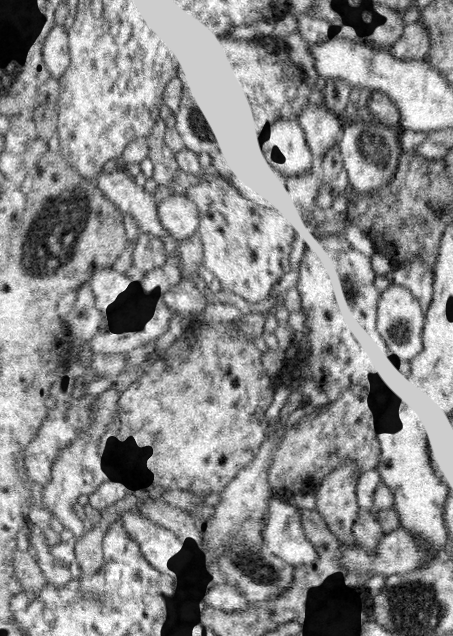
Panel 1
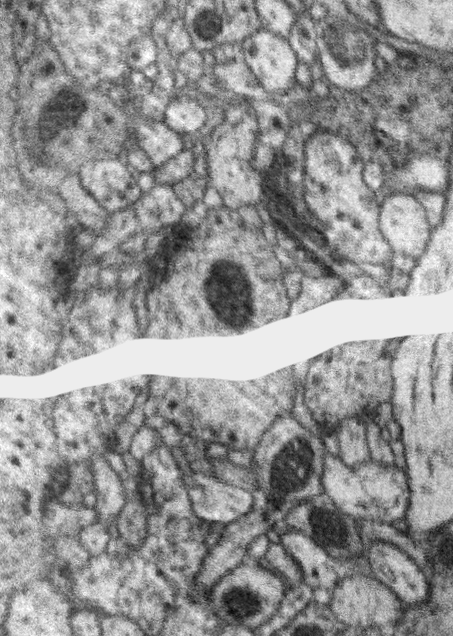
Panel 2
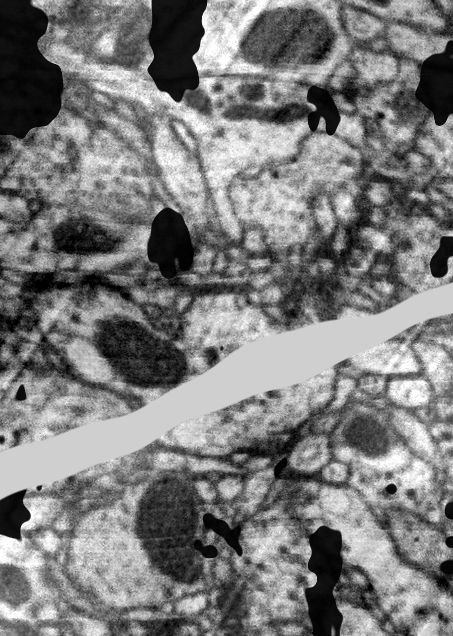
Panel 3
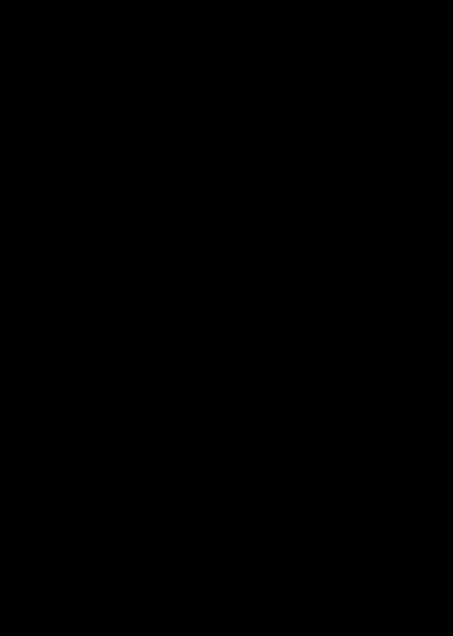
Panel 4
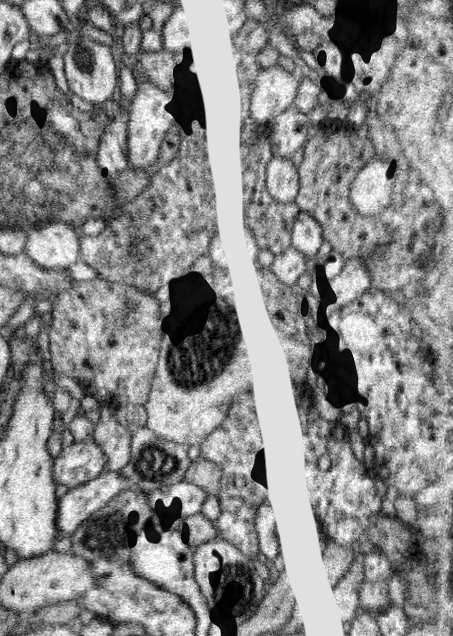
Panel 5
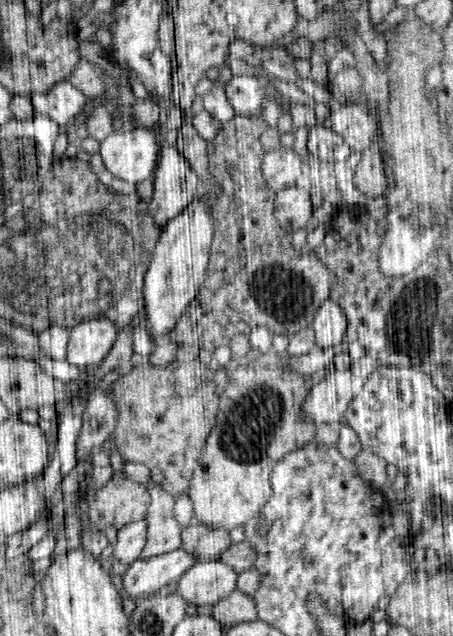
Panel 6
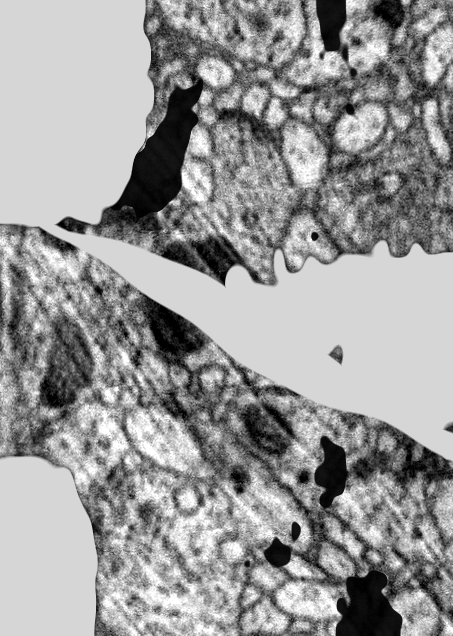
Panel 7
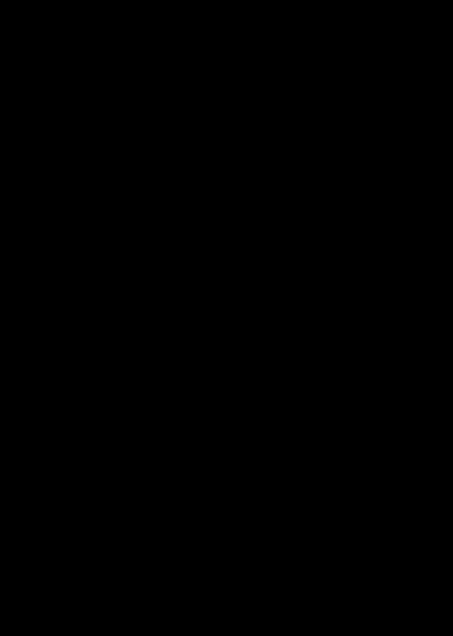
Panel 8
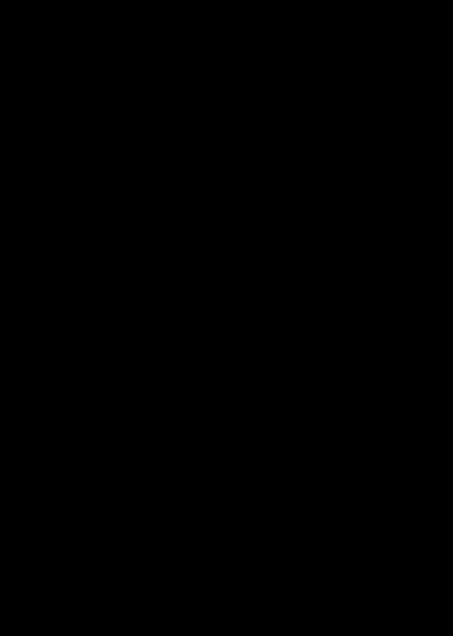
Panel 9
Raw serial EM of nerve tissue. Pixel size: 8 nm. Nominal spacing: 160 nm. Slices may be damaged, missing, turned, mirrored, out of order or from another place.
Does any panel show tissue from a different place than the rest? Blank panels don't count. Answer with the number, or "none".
3

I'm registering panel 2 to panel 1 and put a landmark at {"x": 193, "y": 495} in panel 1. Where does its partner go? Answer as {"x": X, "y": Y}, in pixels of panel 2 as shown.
{"x": 239, "y": 438}

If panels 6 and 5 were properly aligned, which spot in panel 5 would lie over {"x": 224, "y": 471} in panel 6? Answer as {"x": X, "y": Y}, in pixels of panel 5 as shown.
{"x": 171, "y": 396}

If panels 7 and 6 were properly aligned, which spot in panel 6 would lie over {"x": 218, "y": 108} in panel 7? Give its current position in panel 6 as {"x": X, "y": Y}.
{"x": 261, "y": 120}

